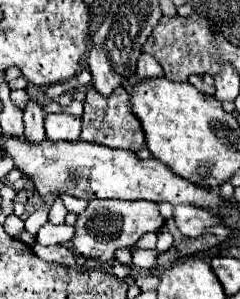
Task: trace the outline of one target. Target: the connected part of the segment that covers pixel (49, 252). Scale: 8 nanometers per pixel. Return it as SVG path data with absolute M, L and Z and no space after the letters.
M35 243L35 245L33 245L33 251L35 251L41 259L45 259L45 261L63 263L63 265L67 265L67 267L75 265L75 255L73 255L73 253L71 253L71 249L69 249L69 247L65 247L65 245L51 245L51 247L43 247L43 245Z

